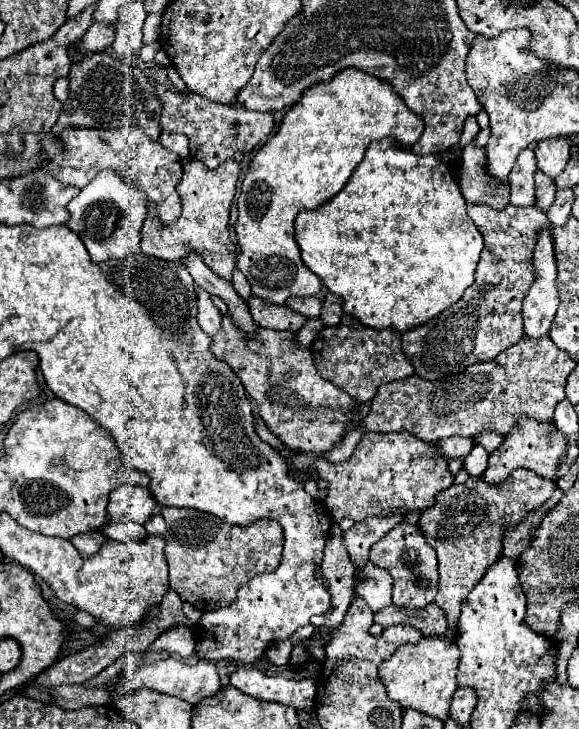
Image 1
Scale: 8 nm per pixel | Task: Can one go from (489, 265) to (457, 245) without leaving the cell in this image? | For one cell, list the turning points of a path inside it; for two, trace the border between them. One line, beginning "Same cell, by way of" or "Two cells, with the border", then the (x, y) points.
Two cells, with the border (451, 306), (459, 302), (464, 292), (475, 283), (475, 271), (480, 254), (484, 249), (482, 234), (480, 234), (478, 227), (466, 214), (467, 203)

